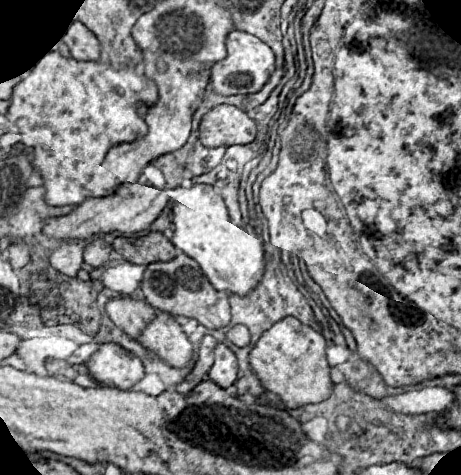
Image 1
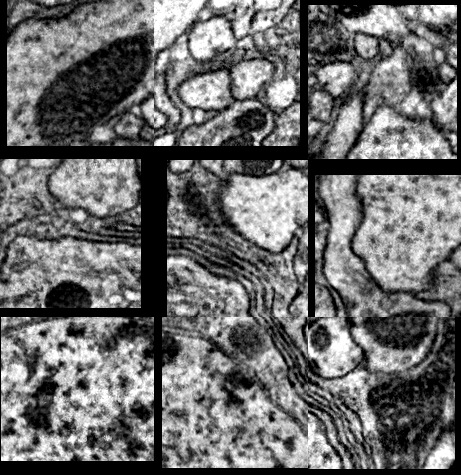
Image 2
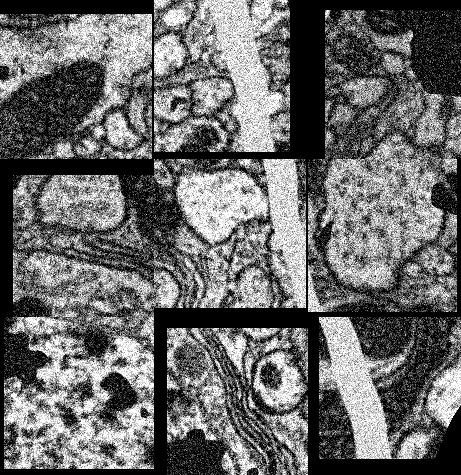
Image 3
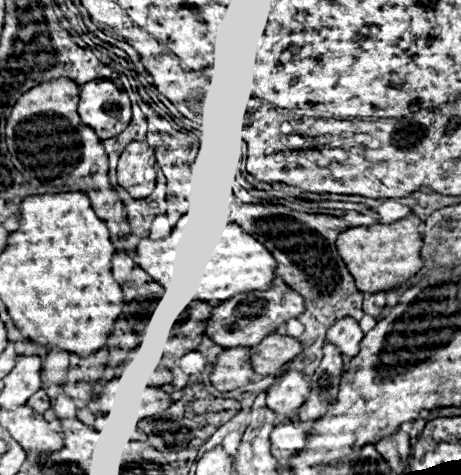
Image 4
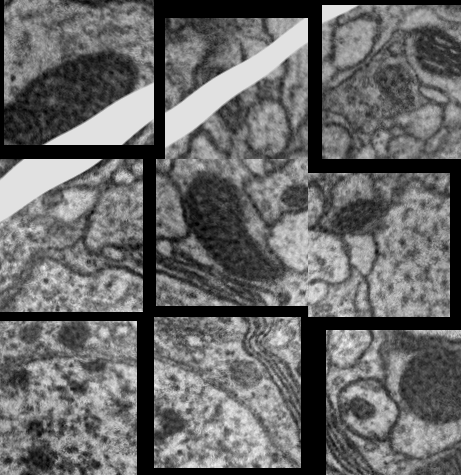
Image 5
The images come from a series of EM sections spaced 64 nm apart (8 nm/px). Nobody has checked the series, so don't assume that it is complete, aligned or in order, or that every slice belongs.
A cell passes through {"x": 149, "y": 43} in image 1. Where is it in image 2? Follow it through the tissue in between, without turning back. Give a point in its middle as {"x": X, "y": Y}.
{"x": 394, "y": 318}

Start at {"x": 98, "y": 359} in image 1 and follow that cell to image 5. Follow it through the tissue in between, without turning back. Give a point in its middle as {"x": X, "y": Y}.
{"x": 269, "y": 126}

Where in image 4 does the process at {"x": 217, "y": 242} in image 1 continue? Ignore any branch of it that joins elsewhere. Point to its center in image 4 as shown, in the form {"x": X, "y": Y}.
{"x": 233, "y": 260}

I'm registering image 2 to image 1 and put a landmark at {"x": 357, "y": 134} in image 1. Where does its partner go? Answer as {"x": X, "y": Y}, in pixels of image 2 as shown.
{"x": 223, "y": 389}

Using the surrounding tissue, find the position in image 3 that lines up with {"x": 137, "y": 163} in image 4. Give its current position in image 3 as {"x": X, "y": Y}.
{"x": 250, "y": 295}

